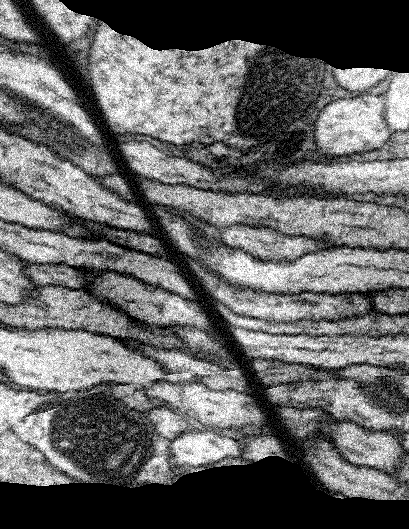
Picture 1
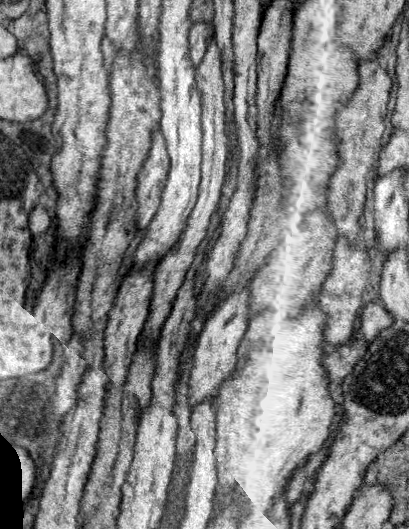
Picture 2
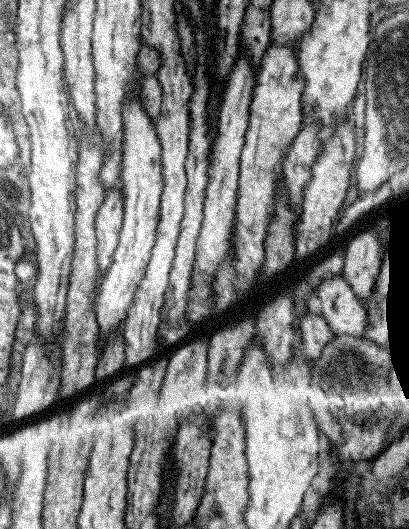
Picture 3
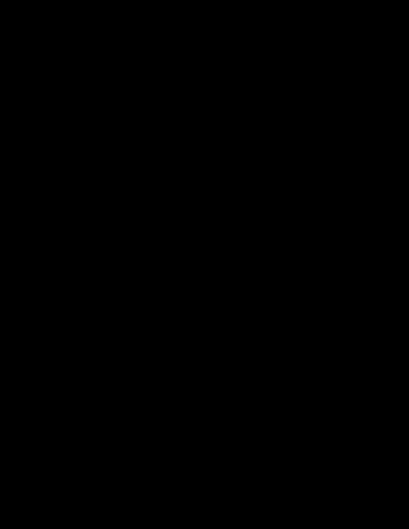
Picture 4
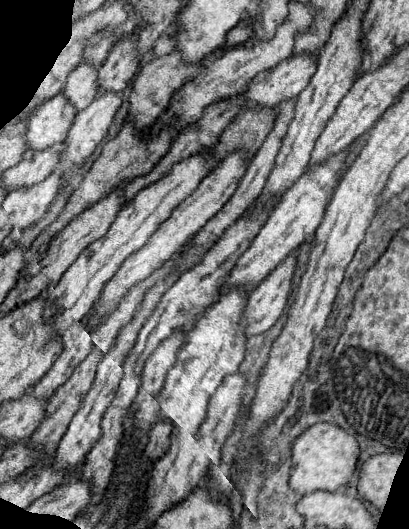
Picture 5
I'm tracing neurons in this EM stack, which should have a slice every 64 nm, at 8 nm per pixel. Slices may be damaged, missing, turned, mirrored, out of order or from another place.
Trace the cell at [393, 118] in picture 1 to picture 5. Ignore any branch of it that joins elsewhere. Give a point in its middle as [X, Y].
[335, 509]

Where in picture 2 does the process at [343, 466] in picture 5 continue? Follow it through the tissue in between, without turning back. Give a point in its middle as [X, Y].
[12, 90]

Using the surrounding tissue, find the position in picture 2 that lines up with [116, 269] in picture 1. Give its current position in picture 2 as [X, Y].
[199, 348]

